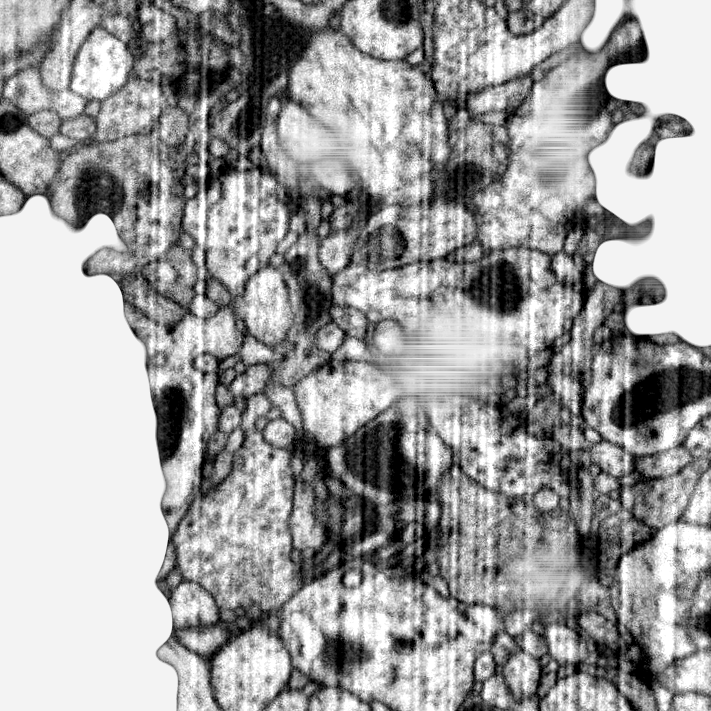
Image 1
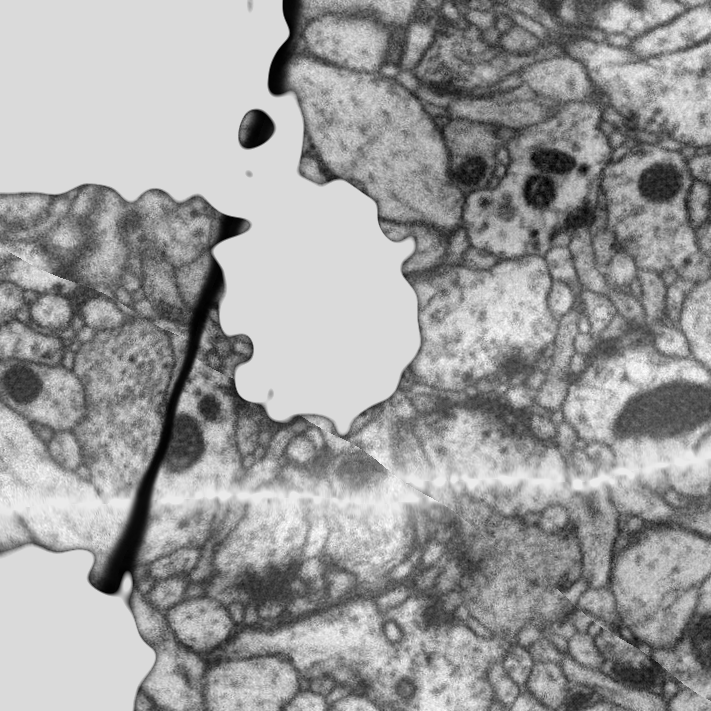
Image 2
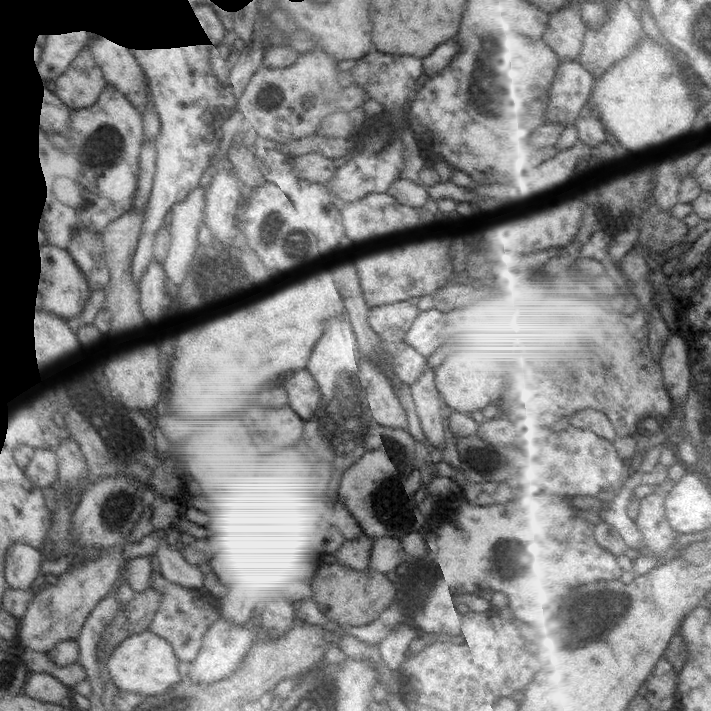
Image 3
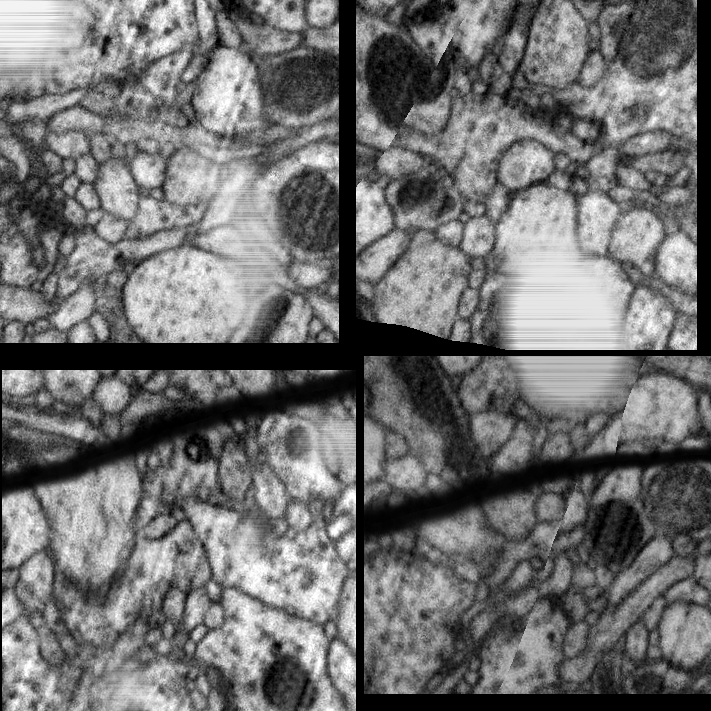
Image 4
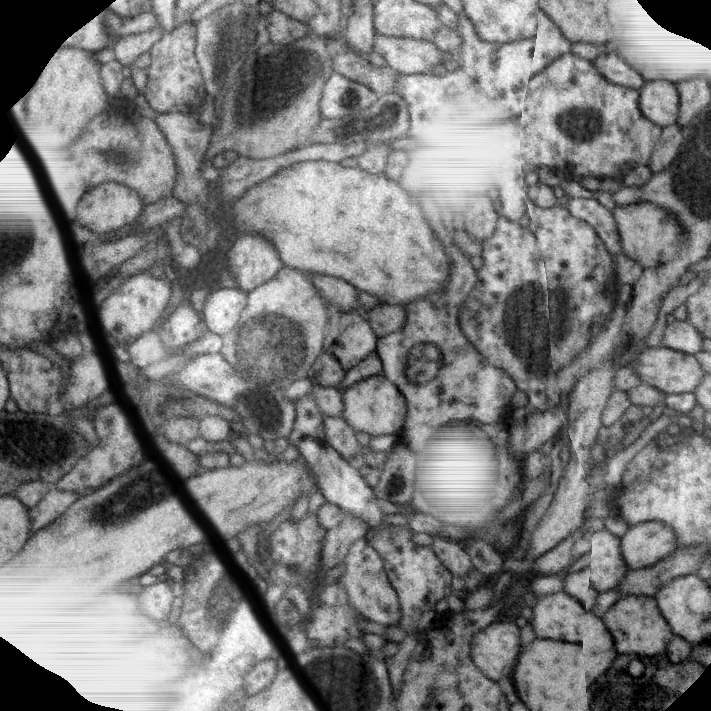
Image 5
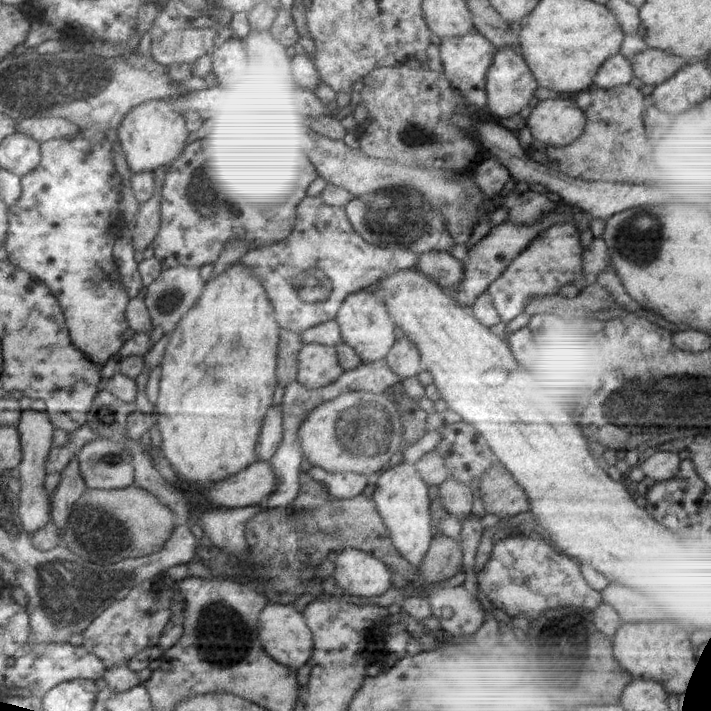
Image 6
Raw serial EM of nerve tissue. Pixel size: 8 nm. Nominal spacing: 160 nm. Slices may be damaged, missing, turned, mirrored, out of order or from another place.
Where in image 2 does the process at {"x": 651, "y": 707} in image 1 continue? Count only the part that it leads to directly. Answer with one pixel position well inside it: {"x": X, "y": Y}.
{"x": 654, "y": 707}

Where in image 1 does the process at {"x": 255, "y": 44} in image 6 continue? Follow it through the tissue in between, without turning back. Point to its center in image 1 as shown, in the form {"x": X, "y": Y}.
{"x": 522, "y": 672}

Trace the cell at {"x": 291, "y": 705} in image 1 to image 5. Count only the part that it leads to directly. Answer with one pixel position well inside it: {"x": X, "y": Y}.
{"x": 561, "y": 614}

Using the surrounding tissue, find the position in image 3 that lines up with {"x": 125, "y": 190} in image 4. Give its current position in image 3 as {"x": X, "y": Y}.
{"x": 701, "y": 166}

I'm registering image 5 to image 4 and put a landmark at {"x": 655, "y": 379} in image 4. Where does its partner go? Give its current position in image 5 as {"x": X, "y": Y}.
{"x": 114, "y": 288}

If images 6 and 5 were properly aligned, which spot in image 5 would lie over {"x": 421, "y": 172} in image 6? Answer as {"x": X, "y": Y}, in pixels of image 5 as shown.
{"x": 493, "y": 506}

